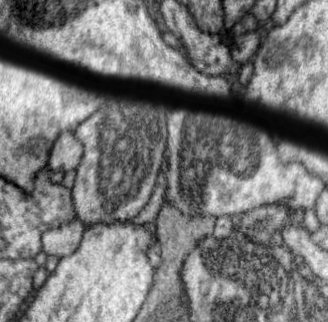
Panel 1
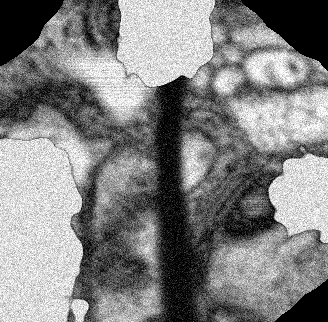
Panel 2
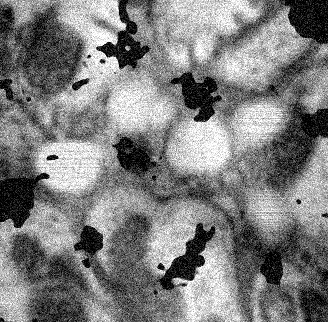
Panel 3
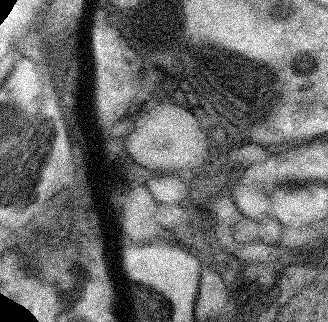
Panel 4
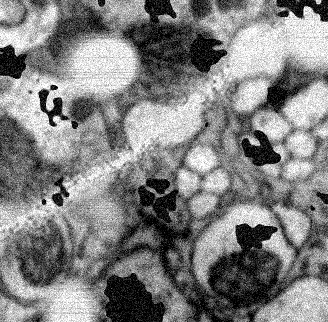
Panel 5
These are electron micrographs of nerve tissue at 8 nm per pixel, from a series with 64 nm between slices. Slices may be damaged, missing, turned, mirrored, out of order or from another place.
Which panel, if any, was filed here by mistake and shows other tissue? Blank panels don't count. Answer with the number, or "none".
1

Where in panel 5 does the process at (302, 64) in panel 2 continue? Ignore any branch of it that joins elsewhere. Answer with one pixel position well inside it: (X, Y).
(309, 106)

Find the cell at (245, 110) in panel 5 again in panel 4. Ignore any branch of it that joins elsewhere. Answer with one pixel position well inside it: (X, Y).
(249, 154)

